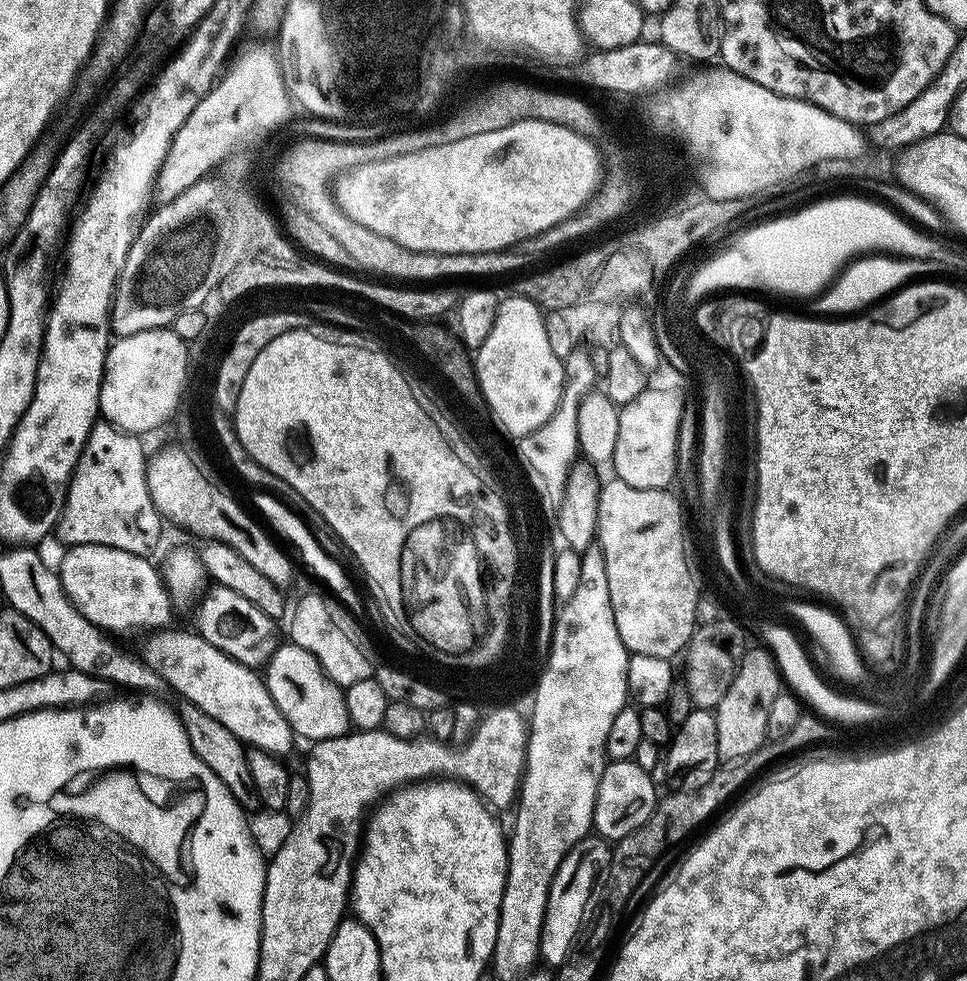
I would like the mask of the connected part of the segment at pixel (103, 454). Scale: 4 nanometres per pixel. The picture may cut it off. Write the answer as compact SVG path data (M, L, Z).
M98 420L92 425L87 442L84 443L83 454L72 473L65 496L64 509L60 513L54 534L58 541L66 546L74 544L98 544L110 546L112 549L124 550L135 556L153 555L162 536L163 519L153 506L145 484L146 451L133 433L125 433L116 425L105 420Z

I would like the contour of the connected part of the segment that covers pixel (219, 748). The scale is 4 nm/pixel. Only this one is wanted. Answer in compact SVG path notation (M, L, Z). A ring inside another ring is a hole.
M183 701L181 705L182 708L179 708L178 715L183 722L187 737L190 738L191 748L210 766L211 772L230 790L232 796L239 802L245 813L252 814L249 819L249 828L252 840L255 841L260 852L265 856L276 853L286 838L289 837L293 825L291 817L281 809L260 810L262 805L254 795L255 788L253 779L250 777L247 751L240 740L216 719L210 718L202 709L188 701ZM257 809L260 812L254 815L252 812Z

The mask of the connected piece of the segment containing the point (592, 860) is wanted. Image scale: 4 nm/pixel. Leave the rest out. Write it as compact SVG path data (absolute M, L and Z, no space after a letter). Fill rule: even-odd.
M592 834L572 845L564 856L564 861L556 867L556 876L548 891L548 909L544 915L544 932L540 936L540 953L548 964L563 965L568 957L570 946L582 930L584 911L588 908L588 899L592 896L592 887L596 884L596 871L613 859L613 849L609 841Z

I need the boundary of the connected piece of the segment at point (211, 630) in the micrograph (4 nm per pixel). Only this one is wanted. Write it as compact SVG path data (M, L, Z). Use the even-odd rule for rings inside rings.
M219 586L213 589L208 601L201 606L200 613L196 616L195 627L200 636L206 642L210 642L210 646L218 646L222 654L242 662L247 668L263 669L278 647L277 621L271 616L262 614L262 610L254 606L254 602L246 602L242 594L234 594L234 590Z

